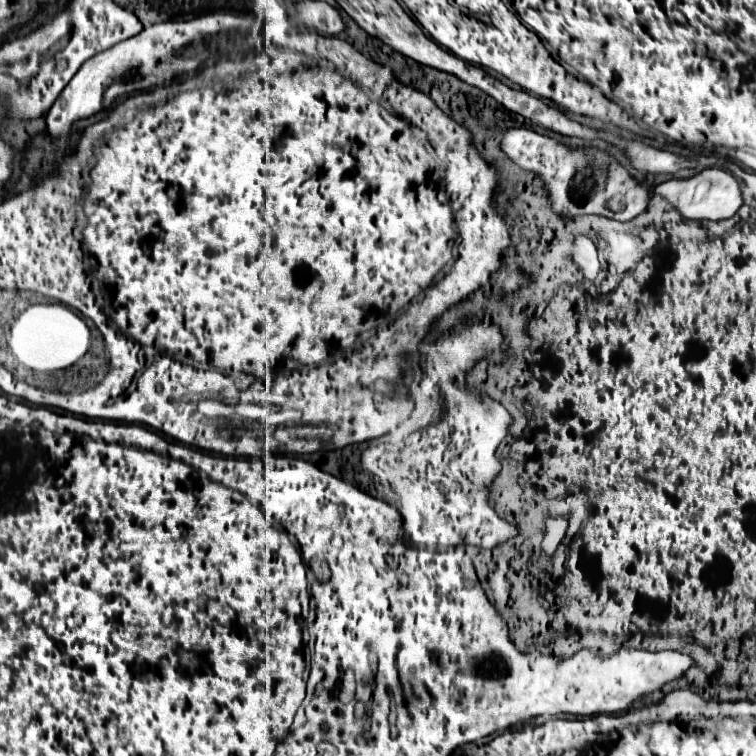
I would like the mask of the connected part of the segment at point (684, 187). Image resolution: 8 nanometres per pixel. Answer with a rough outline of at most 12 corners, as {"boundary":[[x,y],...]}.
{"boundary":[[723,168],[673,178],[655,190],[685,218],[725,220],[743,206]]}

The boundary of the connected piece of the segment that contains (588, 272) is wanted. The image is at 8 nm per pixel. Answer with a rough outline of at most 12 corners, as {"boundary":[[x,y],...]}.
{"boundary":[[589,238],[575,240],[573,260],[585,278],[599,272],[597,250]]}

